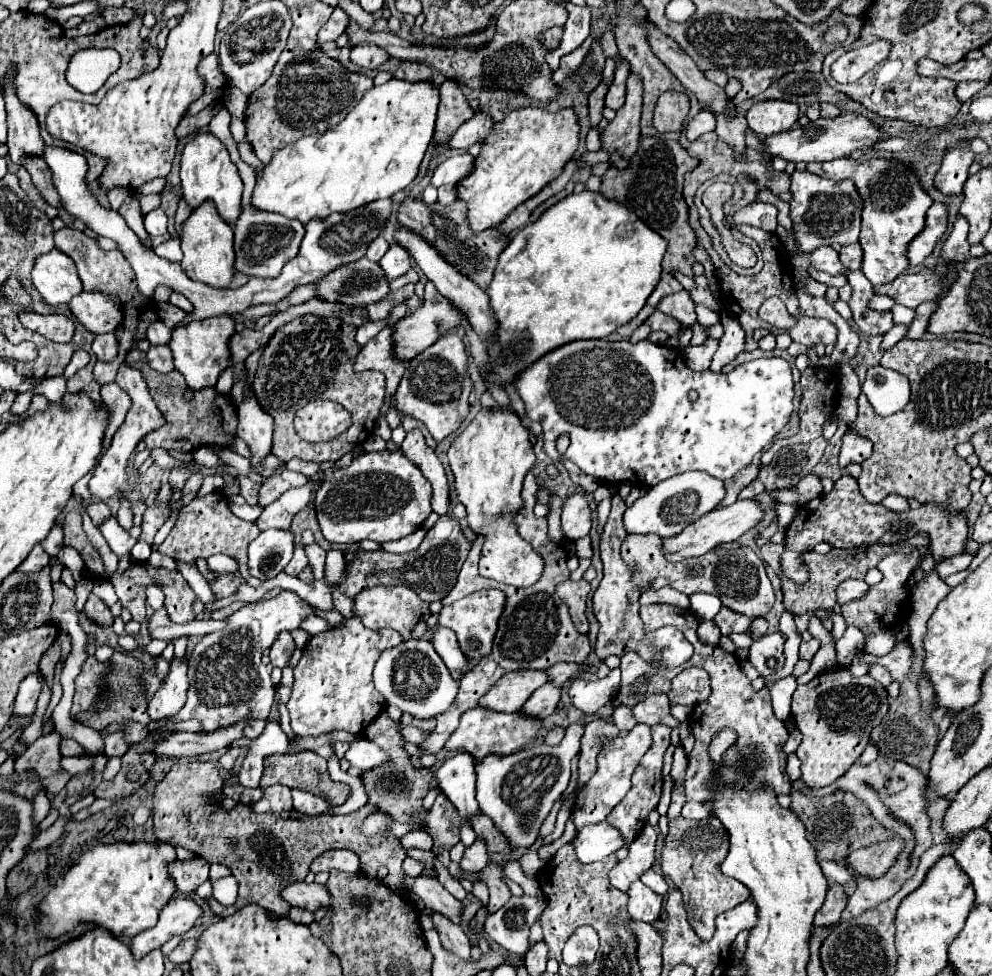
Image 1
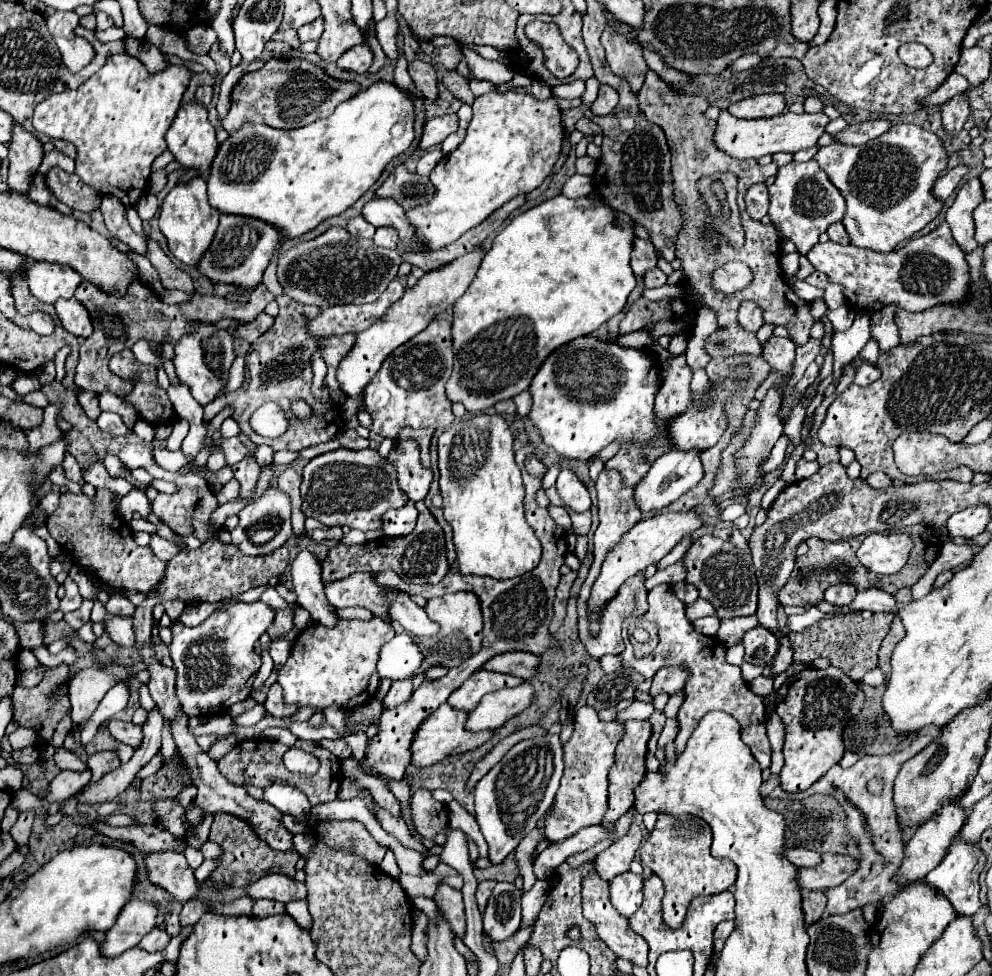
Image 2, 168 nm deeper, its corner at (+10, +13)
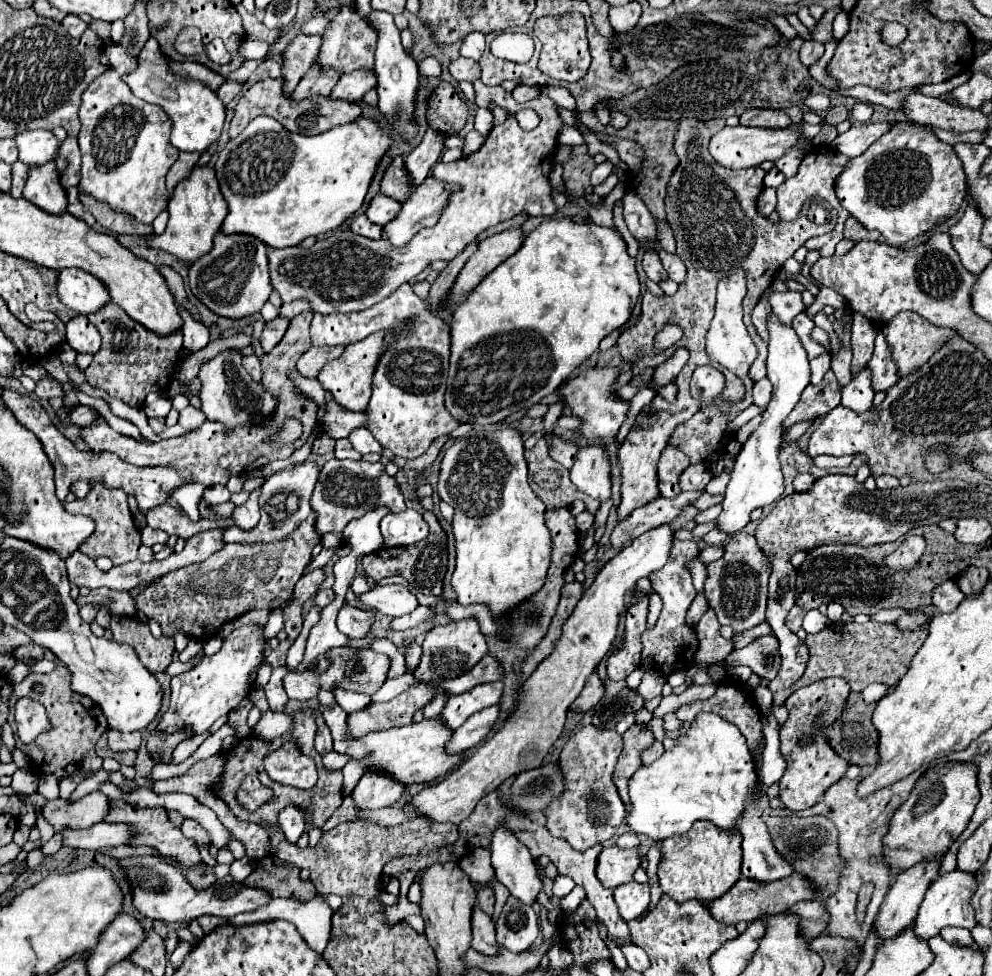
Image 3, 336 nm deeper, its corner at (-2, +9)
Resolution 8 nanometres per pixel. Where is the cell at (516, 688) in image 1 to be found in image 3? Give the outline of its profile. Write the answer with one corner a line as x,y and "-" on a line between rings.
490,682
490,684
480,684
464,694
450,696
442,710
446,724
454,730
460,728
474,712
498,704
502,698
502,690
504,682

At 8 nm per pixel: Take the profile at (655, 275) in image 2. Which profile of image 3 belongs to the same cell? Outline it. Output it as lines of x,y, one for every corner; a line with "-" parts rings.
646,252
646,254
644,254
642,266
644,266
646,276
648,276
650,280
654,280
654,282
662,282
662,280
668,278
668,272
664,270
658,254
654,254
654,252

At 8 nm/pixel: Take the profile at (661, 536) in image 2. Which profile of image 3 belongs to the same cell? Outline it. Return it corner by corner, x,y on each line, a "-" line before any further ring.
664,524
640,534
628,548
618,552
598,570
594,584
582,594
572,616
566,620
562,638
558,640
554,652
542,660
536,672
526,680
512,718
498,730
498,734
486,740
484,746
480,746
472,756
464,758
462,764
442,782
430,784
418,796
414,796
410,804
414,804
420,814
432,818
434,822
460,824
472,814
478,800
496,790
506,778
542,764
544,756
562,734
570,704
582,692
586,678
598,668
602,658
614,646
618,624
628,612
626,594
636,588
640,578
648,578
668,562
672,546
674,528

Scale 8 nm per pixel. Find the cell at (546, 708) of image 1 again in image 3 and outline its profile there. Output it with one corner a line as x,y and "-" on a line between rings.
488,706
476,714
472,714
472,718
468,722
464,722
464,726
454,730
454,736
448,744
448,752
458,754
458,752
470,750
478,742
486,740
486,736
494,728
498,716
500,716
500,706

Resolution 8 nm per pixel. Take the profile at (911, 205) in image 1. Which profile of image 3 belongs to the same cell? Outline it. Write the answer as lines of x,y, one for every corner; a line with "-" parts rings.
912,122
896,124
888,134
876,140
864,154
850,158
842,174
836,178
836,196
840,204
866,228
878,230
892,246
904,246
906,242
930,232
944,218
952,218
966,194
966,174
960,158
952,152
950,144
940,142
934,134
916,128

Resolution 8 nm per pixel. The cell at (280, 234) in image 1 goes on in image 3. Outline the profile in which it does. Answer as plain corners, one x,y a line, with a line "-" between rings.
218,234
212,252
190,266
190,290
212,312
226,318
244,318
260,312
272,294
268,250
262,240
246,234

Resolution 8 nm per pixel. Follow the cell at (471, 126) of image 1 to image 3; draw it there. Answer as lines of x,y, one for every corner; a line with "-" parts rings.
428,126
420,146
412,150
412,154
406,156
406,170
410,172
410,178
414,184
420,184
426,180
428,170
438,162
442,150
444,150
444,140
448,134
436,132
432,126

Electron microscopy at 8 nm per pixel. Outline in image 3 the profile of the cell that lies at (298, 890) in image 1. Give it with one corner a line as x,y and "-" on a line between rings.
138,856
138,858
124,858
120,864
126,868
130,884
132,884
132,904
148,918
160,918
164,922
190,922
202,914
224,916
226,920
240,914
240,912
254,912
260,906
266,906
272,896
264,888
250,888
242,882
236,882
232,876
224,876
216,880
206,890
192,888
186,878
176,870
170,868
166,862
154,856

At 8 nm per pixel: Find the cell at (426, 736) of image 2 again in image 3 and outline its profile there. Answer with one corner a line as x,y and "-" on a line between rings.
320,706
320,710
332,732
336,752
350,754
352,758
362,758
366,752
372,752
372,758
370,758
366,770
370,770
370,768
384,770
404,784
414,784
414,782
430,784
430,782
446,776
454,766
458,766
464,760
464,754
452,756
446,752
446,744
450,742
454,730
444,722
442,714
438,714
436,718
424,718
420,722
412,722
402,728
388,728
388,730
380,730
380,732
370,732
362,738
354,738
348,734
346,712
340,706
336,706
332,710

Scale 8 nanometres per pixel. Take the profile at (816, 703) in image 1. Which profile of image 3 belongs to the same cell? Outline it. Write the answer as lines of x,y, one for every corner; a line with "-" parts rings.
824,678
810,686
798,688
786,700
788,720
780,728
780,748
784,758
788,760
788,768
780,780
780,800
792,812
814,806
822,798
822,794
846,774
850,766
848,760
842,760
834,752
826,738
826,726
842,718
844,706
848,704
848,694
850,686
844,678

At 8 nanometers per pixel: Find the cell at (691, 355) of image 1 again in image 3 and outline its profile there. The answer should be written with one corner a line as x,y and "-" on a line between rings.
666,446
662,450
660,460
658,460
658,490
660,490
660,496
674,498
676,494
680,494
678,476
686,466
688,466
688,456
680,448

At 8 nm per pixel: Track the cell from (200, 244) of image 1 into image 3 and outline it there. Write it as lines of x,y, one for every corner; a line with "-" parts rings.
196,166
192,174
174,188
174,194
168,202
168,214
170,214
170,220
164,234
156,236
150,242
150,246
166,250
188,264
194,264
198,258
210,252
214,246
214,238
220,232
220,226
228,214
228,204
218,188
214,168

